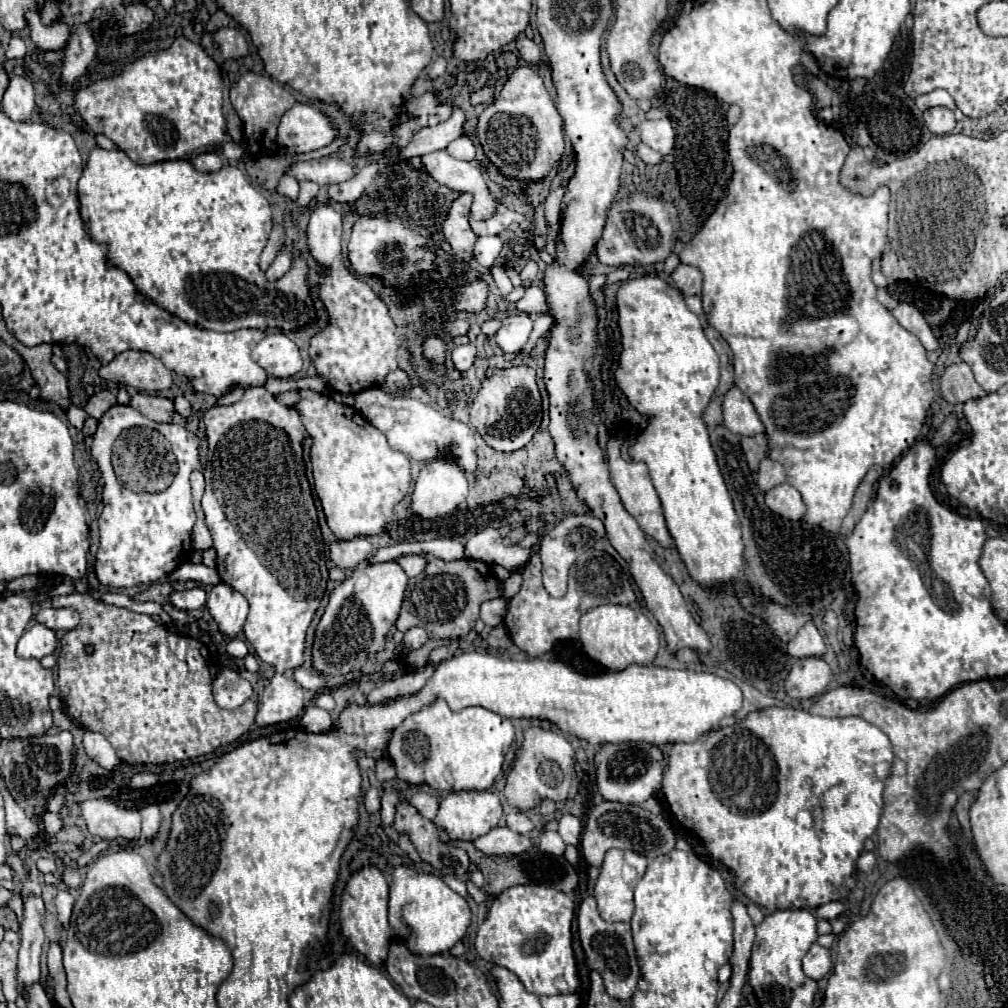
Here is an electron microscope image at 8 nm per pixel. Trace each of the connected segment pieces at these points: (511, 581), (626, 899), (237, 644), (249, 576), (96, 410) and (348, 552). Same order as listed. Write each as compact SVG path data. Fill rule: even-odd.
M512 573L512 575L504 581L504 593L502 593L502 595L504 595L506 599L514 597L514 595L518 593L520 585L522 585L522 575L520 575L520 573Z
M610 849L606 853L602 869L600 869L600 877L596 879L596 885L594 885L594 897L598 901L598 913L604 921L616 923L616 921L630 921L632 919L632 913L634 913L632 891L634 891L634 885L642 879L646 867L648 867L648 859L638 855L638 853L620 851L620 849Z
M234 638L227 643L226 652L235 658L244 659L248 654L248 648L244 641Z
M250 387L246 389L246 393L242 395L242 399L234 405L226 405L226 407L214 407L208 409L204 413L204 425L206 425L206 437L208 437L208 455L206 455L206 469L204 469L204 477L206 477L206 491L202 497L202 509L206 515L206 525L208 531L212 535L212 547L216 549L216 569L220 573L220 579L224 583L228 583L232 589L236 589L238 593L242 593L250 605L250 613L248 619L244 623L244 633L248 643L256 649L256 655L266 661L268 665L272 665L276 669L276 673L284 673L288 669L296 669L302 665L304 661L304 645L306 645L306 629L320 605L320 599L324 595L326 589L326 581L328 581L328 569L326 569L326 557L324 557L324 541L322 541L322 533L320 533L320 525L318 525L318 517L316 517L316 507L314 507L314 497L312 497L312 489L306 477L306 465L304 465L304 439L308 437L306 427L300 421L300 413L294 407L286 407L280 405L264 387Z
M98 391L98 393L94 393L94 395L88 399L84 411L86 411L90 417L100 419L112 405L116 405L116 395L112 395L110 391Z
M356 537L350 541L336 541L330 545L330 557L336 567L354 569L358 563L366 561L374 553L374 547L366 537Z

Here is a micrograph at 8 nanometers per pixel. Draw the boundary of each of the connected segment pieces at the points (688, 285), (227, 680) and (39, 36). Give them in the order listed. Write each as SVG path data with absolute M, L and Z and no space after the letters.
M678 265L672 273L672 279L684 295L700 295L702 291L702 273L696 267Z
M222 669L212 683L212 695L218 707L236 709L252 697L252 687L232 669Z
M28 9L24 13L26 17L26 25L30 29L30 39L38 45L38 49L48 51L48 49L60 49L64 45L64 41L68 39L70 27L68 25L58 25L58 27L50 27L46 23L42 23L40 13Z

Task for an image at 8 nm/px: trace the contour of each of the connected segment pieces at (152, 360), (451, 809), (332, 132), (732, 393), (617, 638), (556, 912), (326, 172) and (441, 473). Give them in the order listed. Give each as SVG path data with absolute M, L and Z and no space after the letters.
M124 351L110 363L100 367L100 377L106 381L130 385L138 391L162 391L170 389L172 373L164 363L144 351Z
M460 791L450 793L440 801L438 815L434 823L448 833L450 839L462 839L462 841L474 841L482 833L488 833L492 827L496 827L500 821L500 799L492 791Z
M294 103L280 117L276 141L286 155L294 155L326 147L336 139L336 135L336 129L324 113L310 105Z
M732 385L724 395L722 413L724 413L724 425L736 435L752 437L754 433L764 433L764 425L756 415L754 405L736 385Z
M600 605L580 619L580 641L584 651L610 671L622 671L632 663L652 665L658 653L658 631L642 611L628 605Z
M516 885L492 899L474 947L482 959L514 973L528 993L538 997L576 993L580 979L572 951L572 919L574 901L560 889Z
M316 159L316 161L298 161L292 163L286 171L288 175L296 177L298 181L314 181L318 185L342 183L356 175L356 167L342 159Z
M438 457L434 461L428 461L424 465L424 469L420 471L414 491L412 491L412 499L410 499L410 513L414 513L416 517L424 519L424 521L436 521L440 517L450 515L452 511L456 511L456 507L468 497L468 479L462 473L462 469L458 469L452 461Z

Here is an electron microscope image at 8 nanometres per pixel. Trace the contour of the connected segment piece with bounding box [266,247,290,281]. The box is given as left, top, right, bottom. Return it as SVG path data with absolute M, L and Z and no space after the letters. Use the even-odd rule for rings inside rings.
M290 247L274 259L274 263L266 271L266 279L268 281L278 281L288 269L290 269Z

